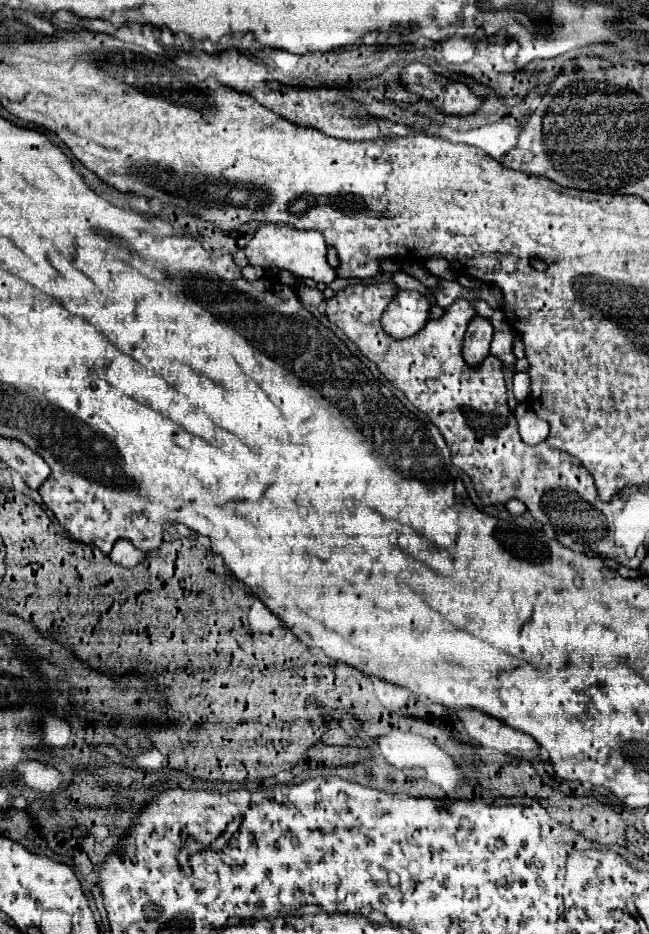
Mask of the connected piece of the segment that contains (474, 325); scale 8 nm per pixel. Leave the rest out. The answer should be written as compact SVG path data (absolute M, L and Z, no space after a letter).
M473 318L463 342L463 358L469 368L477 368L489 356L493 326L485 318Z

